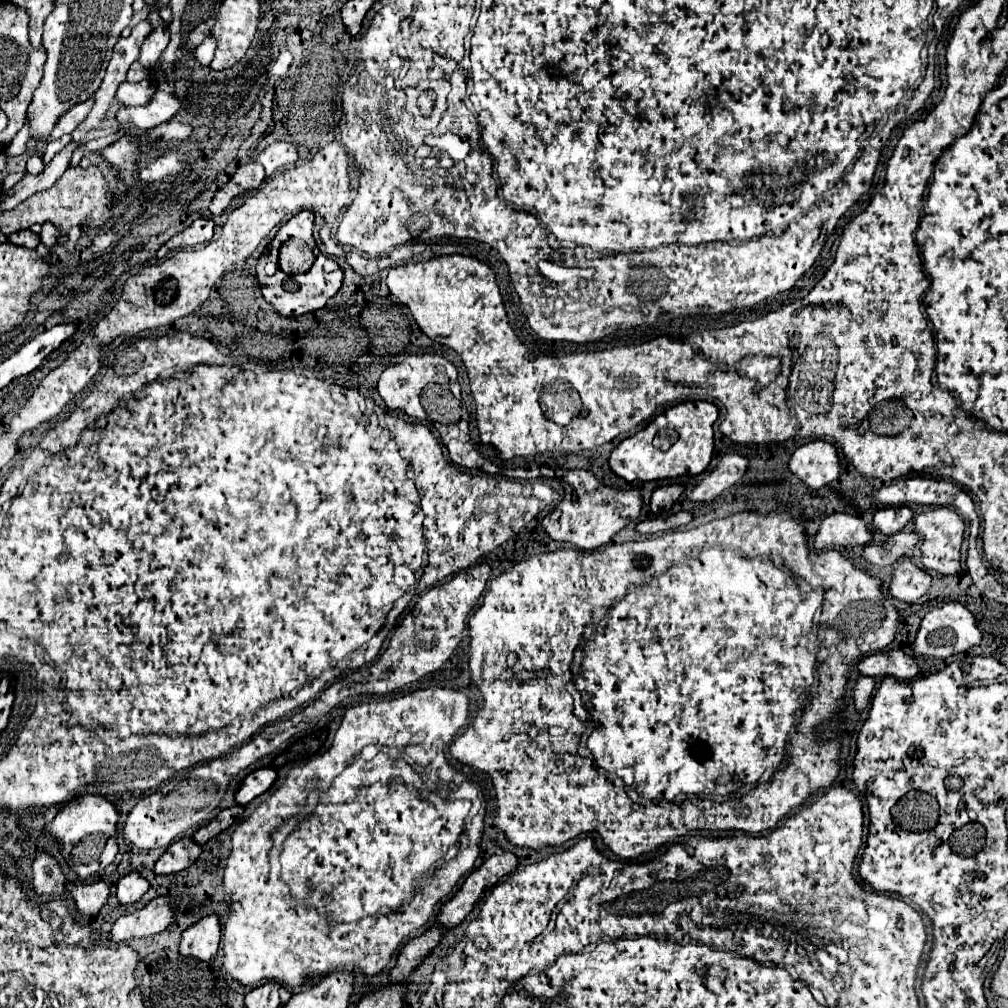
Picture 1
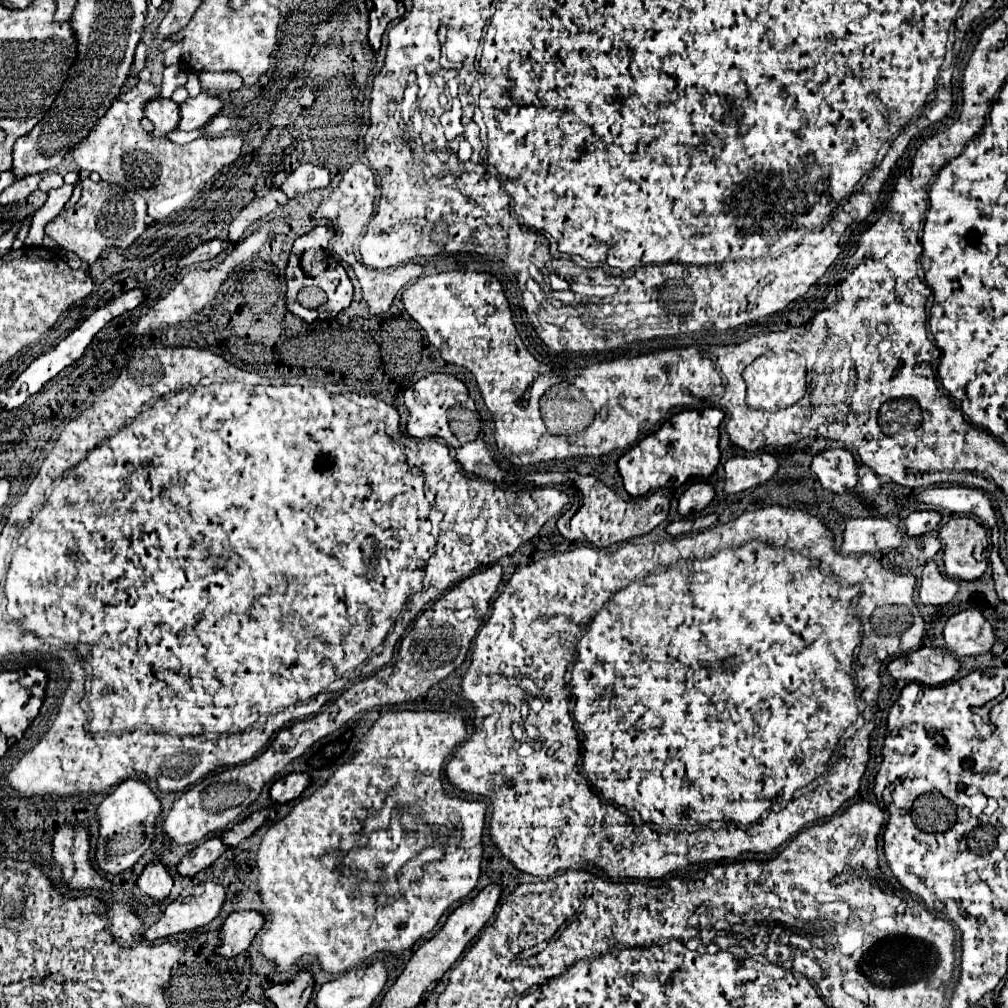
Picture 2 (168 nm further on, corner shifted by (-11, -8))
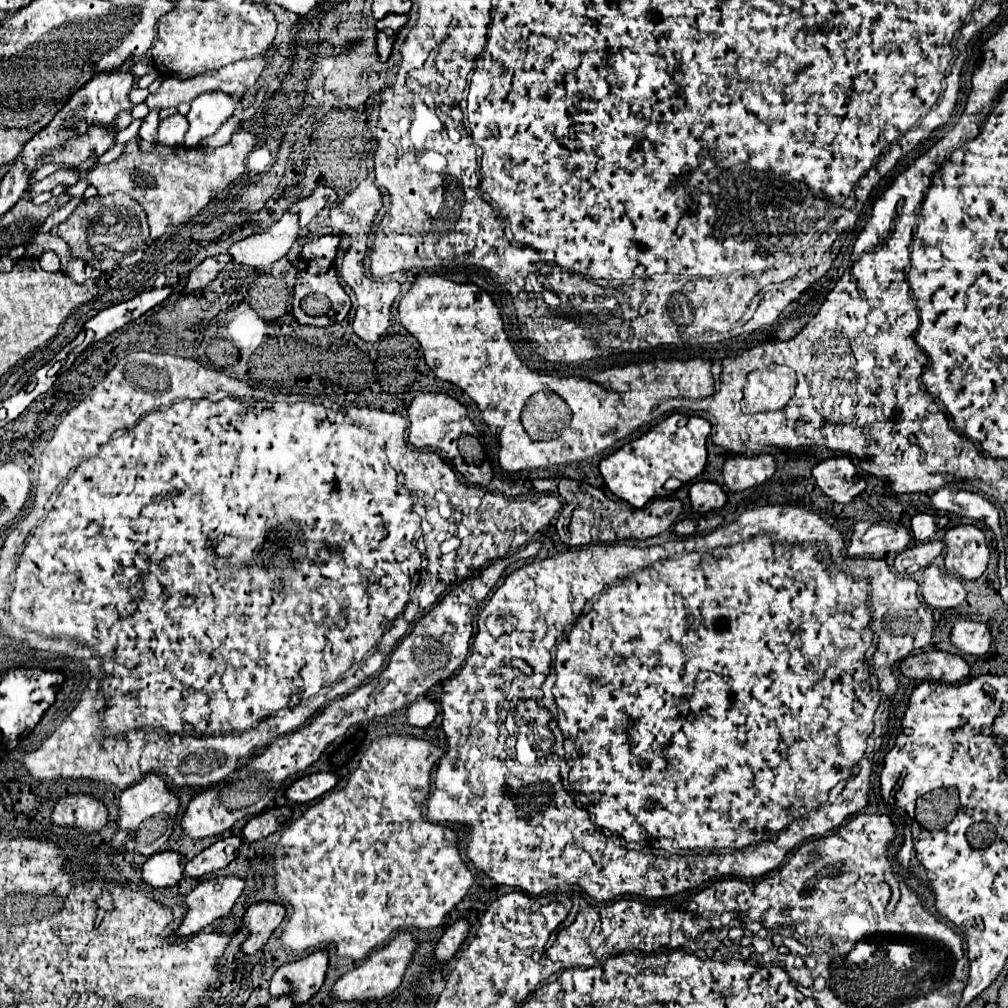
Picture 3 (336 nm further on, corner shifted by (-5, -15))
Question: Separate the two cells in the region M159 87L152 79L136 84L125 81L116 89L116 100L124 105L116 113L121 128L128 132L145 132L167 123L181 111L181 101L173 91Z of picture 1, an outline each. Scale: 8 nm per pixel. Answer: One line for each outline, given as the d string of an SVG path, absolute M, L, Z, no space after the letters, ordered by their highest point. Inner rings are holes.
M145 79L136 84L125 81L116 89L115 97L124 106L143 106L153 99L158 87L152 79Z
M158 87L153 99L143 106L124 106L116 113L116 120L121 128L128 132L145 132L167 123L181 111L181 101L173 91L166 87Z

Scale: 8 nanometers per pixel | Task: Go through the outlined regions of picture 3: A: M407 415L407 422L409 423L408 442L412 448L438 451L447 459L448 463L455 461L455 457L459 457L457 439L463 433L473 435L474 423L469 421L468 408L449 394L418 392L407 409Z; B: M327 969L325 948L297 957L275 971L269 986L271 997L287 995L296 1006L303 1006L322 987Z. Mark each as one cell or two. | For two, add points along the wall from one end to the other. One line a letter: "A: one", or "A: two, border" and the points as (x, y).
A: one
B: one

